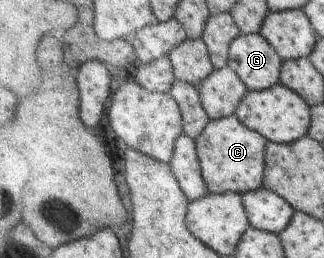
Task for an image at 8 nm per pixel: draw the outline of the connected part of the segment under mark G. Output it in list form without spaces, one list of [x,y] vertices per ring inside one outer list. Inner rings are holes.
[[[256,33],[242,34],[233,42],[229,65],[245,80],[250,91],[265,91],[282,82],[284,62],[278,49],[262,33]]]

